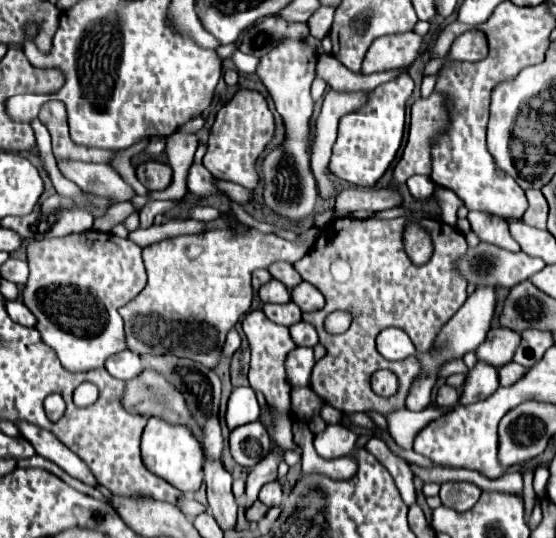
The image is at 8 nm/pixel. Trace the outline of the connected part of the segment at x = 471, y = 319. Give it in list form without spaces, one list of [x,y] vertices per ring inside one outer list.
[[[477,288],[467,300],[465,304],[449,318],[449,322],[441,328],[441,332],[437,334],[435,342],[433,342],[433,350],[429,352],[417,352],[417,360],[421,364],[421,374],[417,376],[417,380],[413,380],[409,394],[405,398],[405,408],[411,411],[422,411],[431,404],[431,390],[437,382],[437,374],[439,368],[455,358],[461,358],[465,352],[473,352],[487,336],[489,326],[491,326],[491,318],[495,312],[495,290],[493,288]]]

